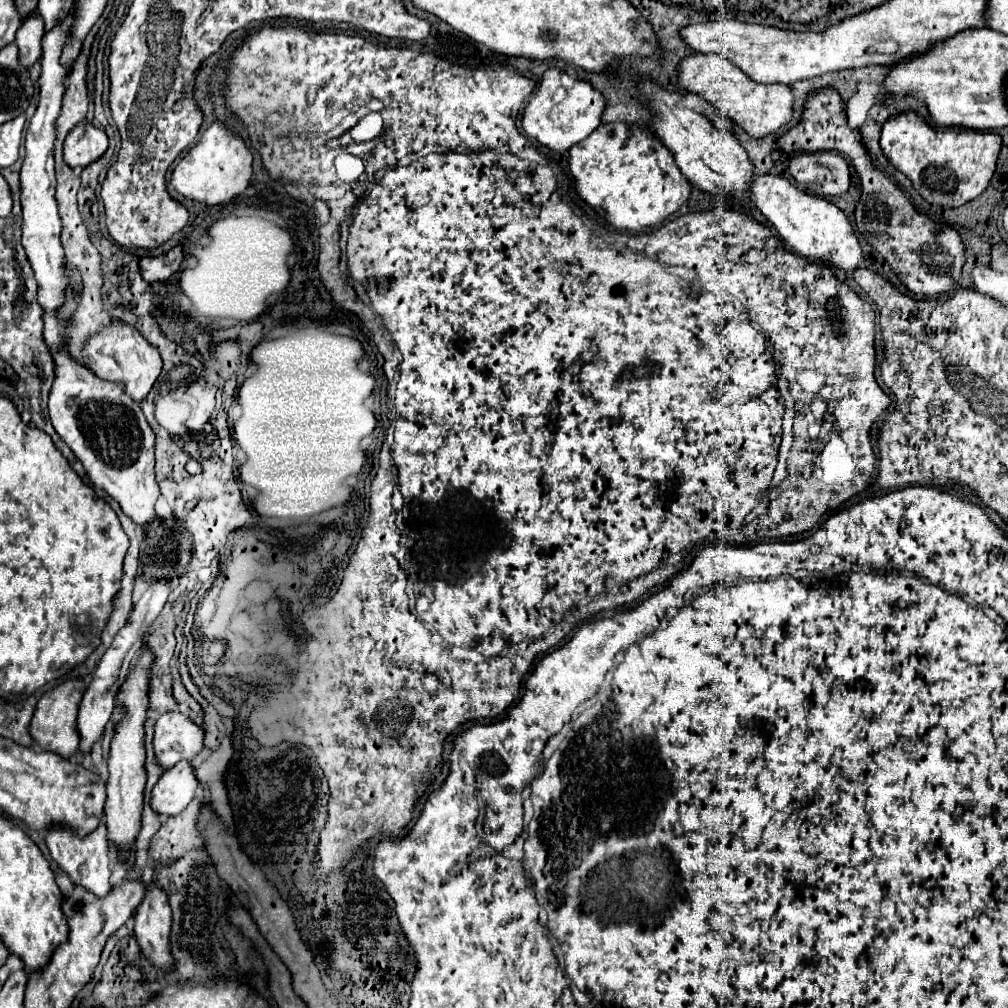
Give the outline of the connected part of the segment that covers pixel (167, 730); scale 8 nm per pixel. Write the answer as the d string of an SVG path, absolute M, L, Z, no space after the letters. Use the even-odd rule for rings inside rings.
M178 712L162 714L154 732L154 756L160 768L172 768L180 760L192 760L204 746L204 732Z

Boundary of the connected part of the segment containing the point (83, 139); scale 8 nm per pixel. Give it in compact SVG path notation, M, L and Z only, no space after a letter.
M78 124L64 142L64 160L70 168L86 168L100 160L108 148L104 130L96 130L92 124Z

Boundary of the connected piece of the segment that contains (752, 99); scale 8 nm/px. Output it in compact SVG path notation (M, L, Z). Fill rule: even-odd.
M692 54L680 60L678 84L682 90L710 102L720 116L730 118L752 138L776 134L776 130L788 124L792 118L792 92L788 86L754 82L720 54Z

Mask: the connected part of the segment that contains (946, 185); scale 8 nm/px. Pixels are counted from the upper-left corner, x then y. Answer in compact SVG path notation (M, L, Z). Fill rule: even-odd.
M908 110L898 116L890 116L882 124L880 146L882 146L882 152L886 154L886 158L892 162L892 166L898 168L900 172L904 172L912 180L914 190L924 200L928 200L930 204L938 204L938 206L958 208L958 206L974 200L988 188L994 168L996 168L1000 148L1002 148L1002 138L992 132L956 132L950 128L944 128L944 130L932 128L930 124L924 122L924 118L920 114Z

